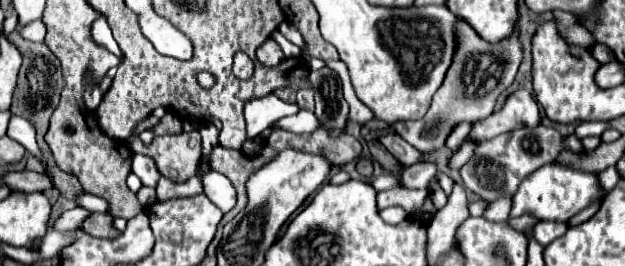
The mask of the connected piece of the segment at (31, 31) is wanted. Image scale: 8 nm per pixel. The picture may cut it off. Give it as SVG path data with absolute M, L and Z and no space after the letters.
M36 20L36 22L28 24L28 26L24 26L24 28L20 30L20 36L22 36L24 40L30 40L30 42L44 42L46 26L44 26L42 20Z

